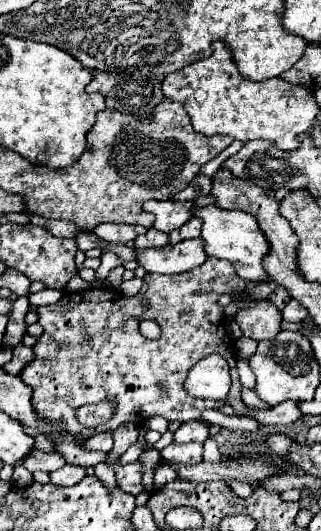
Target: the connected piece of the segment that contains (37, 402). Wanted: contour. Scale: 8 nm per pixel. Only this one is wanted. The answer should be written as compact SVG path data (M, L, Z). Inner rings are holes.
M208 257L208 259L204 261L204 265L192 269L192 271L188 271L188 273L182 273L182 275L158 275L158 273L148 273L148 275L144 277L142 291L140 291L138 295L134 295L134 297L126 297L126 295L122 295L120 291L112 291L112 289L86 289L86 291L82 291L82 293L64 293L64 297L62 297L58 303L46 305L46 307L38 307L38 309L36 309L36 313L38 313L38 325L42 325L44 333L36 339L36 345L32 347L34 359L20 371L20 379L22 379L26 385L32 387L32 407L34 407L36 415L38 415L42 421L50 423L52 429L56 429L56 425L62 425L64 431L66 431L68 435L80 437L80 439L90 439L90 437L96 435L100 429L88 429L88 427L80 425L80 423L76 421L76 409L78 409L80 405L86 405L86 403L100 403L100 401L104 401L104 399L116 399L116 413L114 413L114 417L110 419L110 427L102 427L102 429L110 429L110 431L114 431L116 427L120 427L122 423L128 423L128 421L136 421L138 425L144 425L144 423L146 423L148 419L152 419L152 417L164 417L164 419L168 419L168 421L186 423L186 421L200 419L200 415L202 415L206 409L222 409L224 405L230 405L230 407L234 409L234 415L244 413L244 407L246 407L246 405L244 405L242 399L240 399L240 389L242 389L242 385L240 385L240 377L238 377L238 369L236 369L236 349L232 347L232 341L230 341L230 337L228 337L228 333L226 333L226 323L224 323L222 307L218 305L218 297L220 297L220 295L224 295L224 293L240 293L240 291L244 291L244 289L246 289L246 281L244 281L242 277L236 275L236 269L234 269L234 265L232 265L230 261L216 259L216 257ZM142 319L154 319L154 321L160 325L160 331L162 331L162 333L160 333L160 339L156 339L156 341L146 339L146 337L138 331L138 323L140 323ZM212 353L222 353L222 357L224 357L224 359L228 361L228 365L230 365L232 387L230 387L230 393L228 393L228 397L226 397L224 401L210 401L210 399L192 397L192 395L186 391L186 387L184 387L186 377L188 377L188 371L190 371L200 359L204 359L204 357L208 357L208 355L212 355Z

